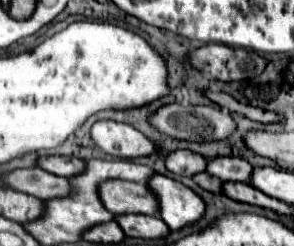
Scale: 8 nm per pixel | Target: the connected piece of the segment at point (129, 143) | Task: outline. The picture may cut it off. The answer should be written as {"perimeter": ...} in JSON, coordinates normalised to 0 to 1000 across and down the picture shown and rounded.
{"perimeter":[[[367,484],[327,492],[306,524],[306,557],[313,557],[313,581],[340,598],[354,622],[408,646],[510,630],[531,606],[531,589],[456,516],[401,492],[367,492]]]}

